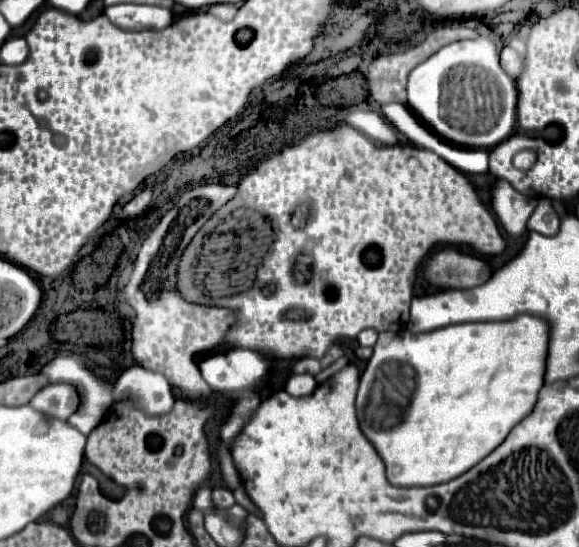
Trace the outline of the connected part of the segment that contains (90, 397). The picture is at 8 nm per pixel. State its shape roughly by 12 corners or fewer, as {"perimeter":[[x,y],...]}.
{"perimeter":[[75,355],[39,368],[51,384],[79,392],[67,422],[85,436],[111,406],[113,384],[99,380]]}

